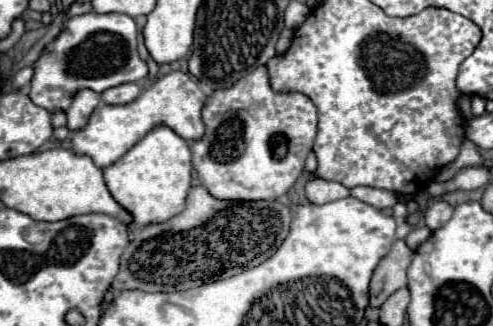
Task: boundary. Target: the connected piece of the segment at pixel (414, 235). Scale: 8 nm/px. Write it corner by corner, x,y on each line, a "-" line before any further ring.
413,227
413,229
407,233
405,243
407,243
409,249
415,249
419,243
427,241
429,235
431,235
431,229
429,229
429,227

